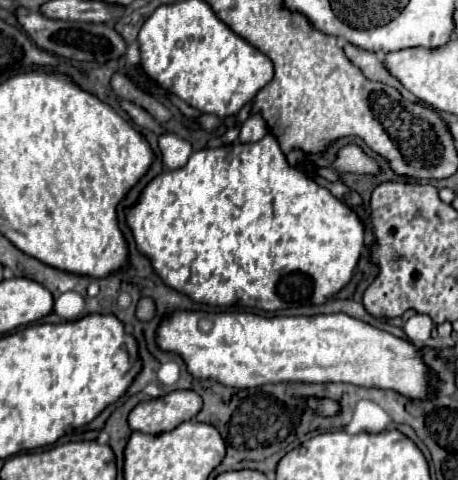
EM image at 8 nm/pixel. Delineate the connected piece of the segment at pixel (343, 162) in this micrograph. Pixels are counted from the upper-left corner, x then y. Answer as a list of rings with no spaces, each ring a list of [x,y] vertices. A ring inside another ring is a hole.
[[[348,145],[340,149],[338,159],[336,159],[336,169],[354,171],[354,173],[376,173],[378,171],[374,159],[366,157],[364,151],[356,145]]]

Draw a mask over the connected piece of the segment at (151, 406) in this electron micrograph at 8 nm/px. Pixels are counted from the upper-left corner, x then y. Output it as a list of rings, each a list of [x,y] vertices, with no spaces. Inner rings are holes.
[[[170,391],[158,399],[138,403],[128,415],[128,425],[140,433],[164,433],[194,419],[200,407],[202,399],[194,391]]]

